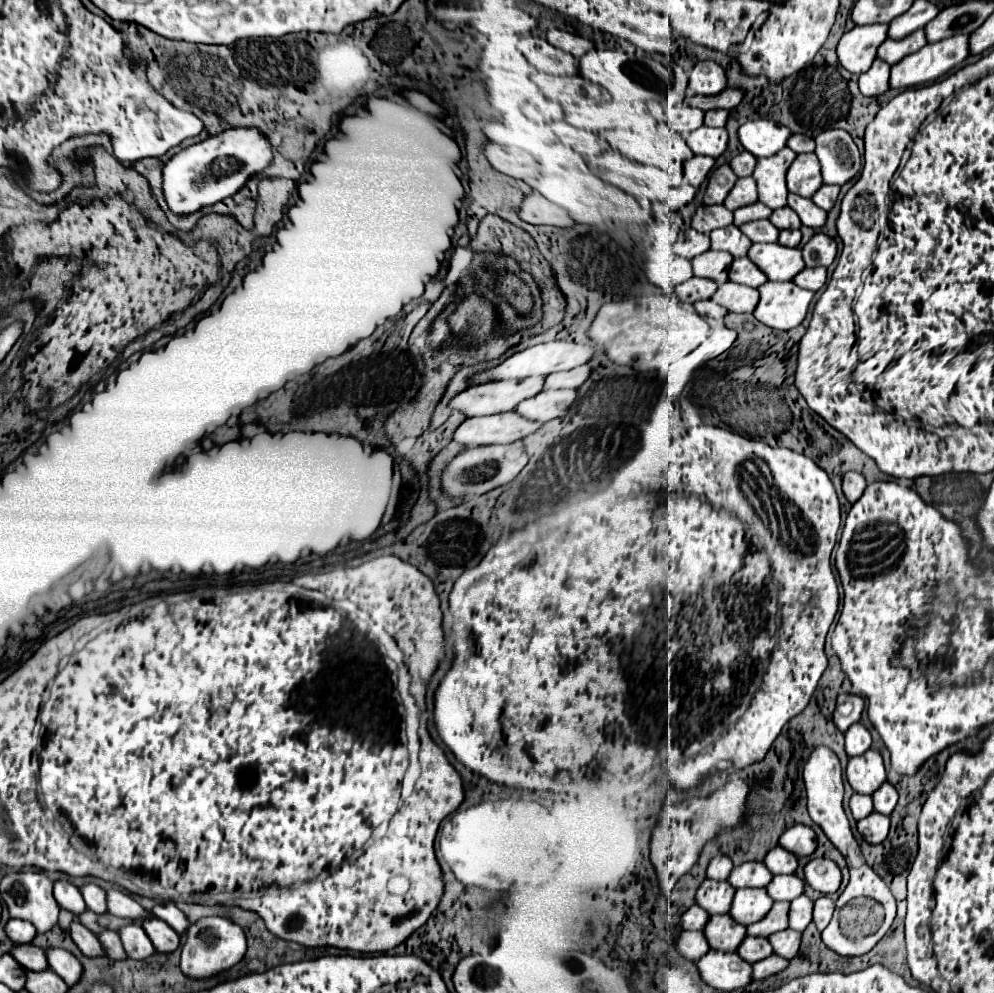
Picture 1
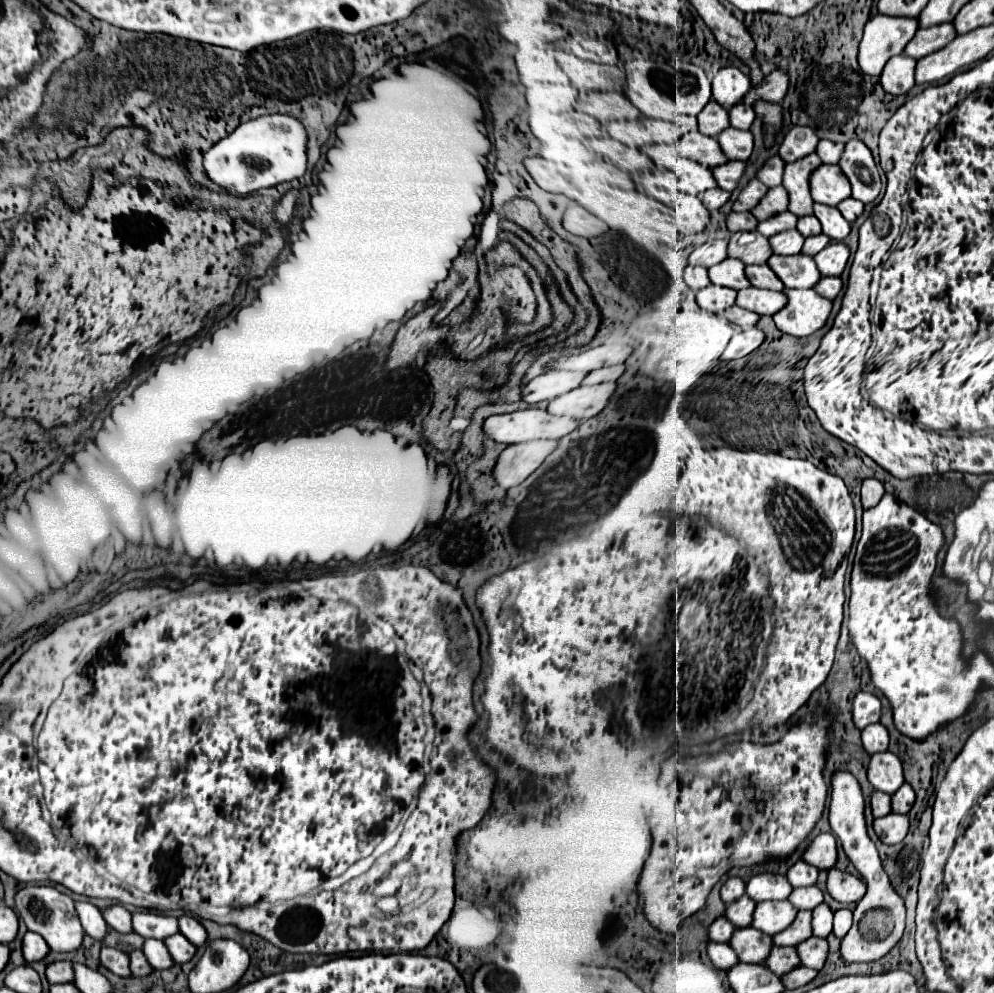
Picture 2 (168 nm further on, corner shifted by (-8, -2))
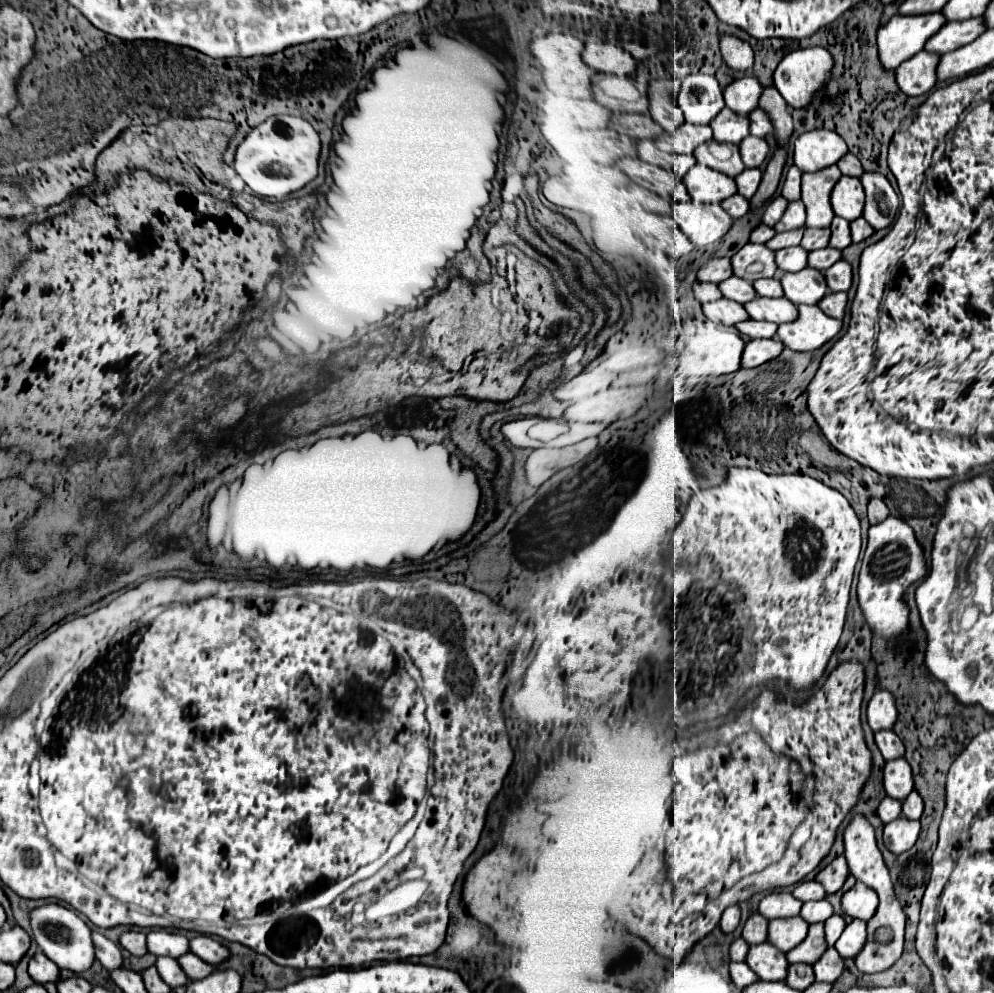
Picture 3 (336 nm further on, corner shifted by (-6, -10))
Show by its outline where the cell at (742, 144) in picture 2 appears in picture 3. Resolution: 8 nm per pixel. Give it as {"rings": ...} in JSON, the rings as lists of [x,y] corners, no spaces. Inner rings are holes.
{"rings":[[[746,136],[740,144],[740,158],[744,162],[744,166],[748,168],[758,168],[762,166],[762,162],[768,156],[768,142],[762,138],[754,138],[754,136]]]}

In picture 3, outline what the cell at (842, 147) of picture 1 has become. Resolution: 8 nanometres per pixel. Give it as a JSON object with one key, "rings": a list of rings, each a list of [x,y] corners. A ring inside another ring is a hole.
{"rings":[[[862,172],[860,182],[866,194],[862,218],[866,218],[874,230],[890,226],[898,214],[900,198],[886,176],[878,172]]]}

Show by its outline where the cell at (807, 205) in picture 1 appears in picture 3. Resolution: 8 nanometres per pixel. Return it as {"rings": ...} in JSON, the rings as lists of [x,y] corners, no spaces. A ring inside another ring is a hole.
{"rings":[[[832,218],[832,224],[830,224],[830,230],[832,230],[832,236],[830,236],[830,246],[832,248],[838,248],[838,250],[844,250],[846,246],[852,244],[852,238],[850,238],[850,226],[844,218]]]}

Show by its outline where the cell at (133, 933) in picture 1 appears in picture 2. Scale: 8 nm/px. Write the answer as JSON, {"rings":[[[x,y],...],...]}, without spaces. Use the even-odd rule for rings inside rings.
{"rings":[[[146,940],[144,942],[144,954],[148,958],[148,962],[156,968],[156,970],[166,970],[166,968],[172,968],[174,966],[174,960],[166,948],[166,944],[162,940]]]}

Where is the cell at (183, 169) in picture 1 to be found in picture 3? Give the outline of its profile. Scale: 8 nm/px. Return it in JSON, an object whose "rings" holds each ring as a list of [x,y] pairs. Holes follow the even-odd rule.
{"rings":[[[270,116],[258,124],[238,144],[232,168],[246,182],[256,196],[262,198],[286,198],[290,192],[304,188],[318,174],[320,138],[316,130],[302,118],[296,116]]]}

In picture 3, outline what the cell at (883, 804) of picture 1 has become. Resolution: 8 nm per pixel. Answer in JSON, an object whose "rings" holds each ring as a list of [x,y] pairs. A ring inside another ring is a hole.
{"rings":[[[912,790],[908,794],[908,798],[902,802],[902,816],[908,820],[918,820],[922,814],[922,808],[924,808],[924,804],[922,804],[920,794],[916,794],[916,790]]]}

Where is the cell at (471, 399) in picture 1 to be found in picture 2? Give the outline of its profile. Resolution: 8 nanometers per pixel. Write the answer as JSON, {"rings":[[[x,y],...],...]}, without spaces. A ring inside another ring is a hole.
{"rings":[[[554,370],[548,374],[542,374],[534,380],[530,380],[522,390],[522,400],[536,404],[542,400],[554,400],[574,388],[582,382],[582,372],[568,372],[568,370]]]}

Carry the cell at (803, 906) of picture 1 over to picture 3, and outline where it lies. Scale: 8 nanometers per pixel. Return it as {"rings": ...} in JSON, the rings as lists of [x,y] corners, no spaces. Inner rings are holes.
{"rings":[[[832,914],[832,916],[824,922],[824,934],[826,934],[826,944],[828,944],[828,946],[834,946],[836,938],[840,938],[844,926],[846,926],[846,922],[844,922],[844,918],[838,916],[838,914]]]}

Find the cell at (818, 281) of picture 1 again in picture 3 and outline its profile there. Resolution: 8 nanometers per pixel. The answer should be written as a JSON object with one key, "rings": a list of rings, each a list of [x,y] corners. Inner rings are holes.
{"rings":[[[830,292],[826,294],[820,304],[822,312],[826,312],[832,318],[842,318],[844,316],[844,308],[846,308],[846,292]]]}

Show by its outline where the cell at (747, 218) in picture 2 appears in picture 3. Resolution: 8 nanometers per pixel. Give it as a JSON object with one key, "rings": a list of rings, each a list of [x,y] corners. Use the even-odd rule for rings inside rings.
{"rings":[[[760,224],[760,226],[756,226],[756,228],[750,232],[750,242],[764,244],[764,242],[768,242],[768,240],[770,240],[774,234],[776,234],[776,232],[774,232],[770,226],[764,226],[764,224]]]}

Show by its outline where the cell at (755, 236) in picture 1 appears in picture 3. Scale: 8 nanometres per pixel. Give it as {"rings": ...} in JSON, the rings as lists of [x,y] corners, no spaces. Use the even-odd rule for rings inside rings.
{"rings":[[[800,246],[776,250],[778,270],[780,272],[798,272],[806,266],[806,256],[808,256],[808,252],[804,252]]]}

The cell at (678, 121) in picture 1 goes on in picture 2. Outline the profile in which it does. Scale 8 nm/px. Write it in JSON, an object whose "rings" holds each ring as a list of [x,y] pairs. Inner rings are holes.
{"rings":[[[710,100],[704,110],[698,114],[698,130],[706,136],[718,136],[722,130],[730,128],[730,116],[728,110],[718,106],[718,102]]]}

